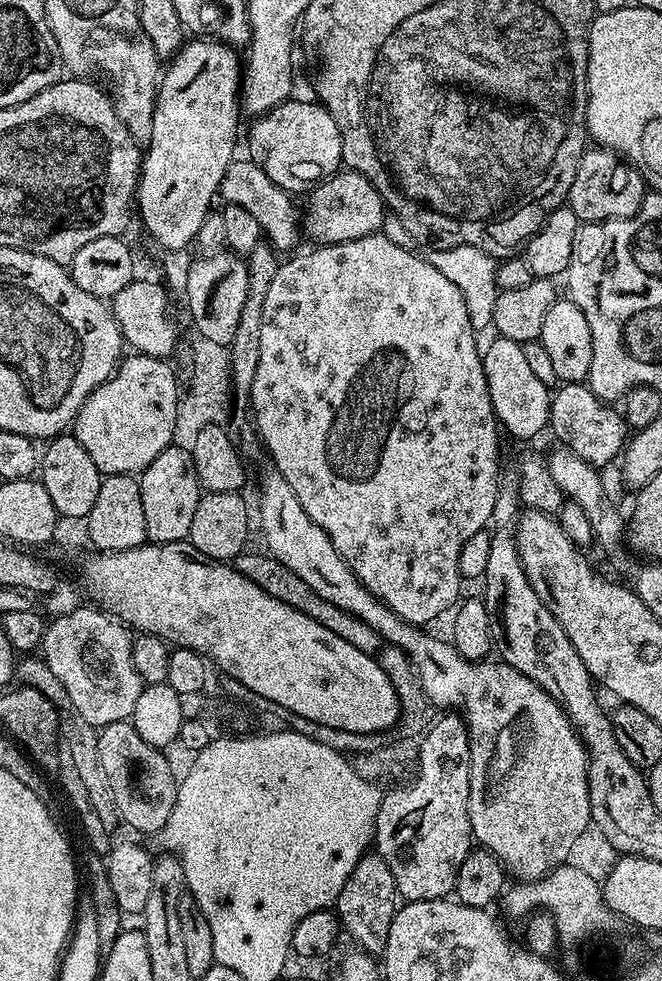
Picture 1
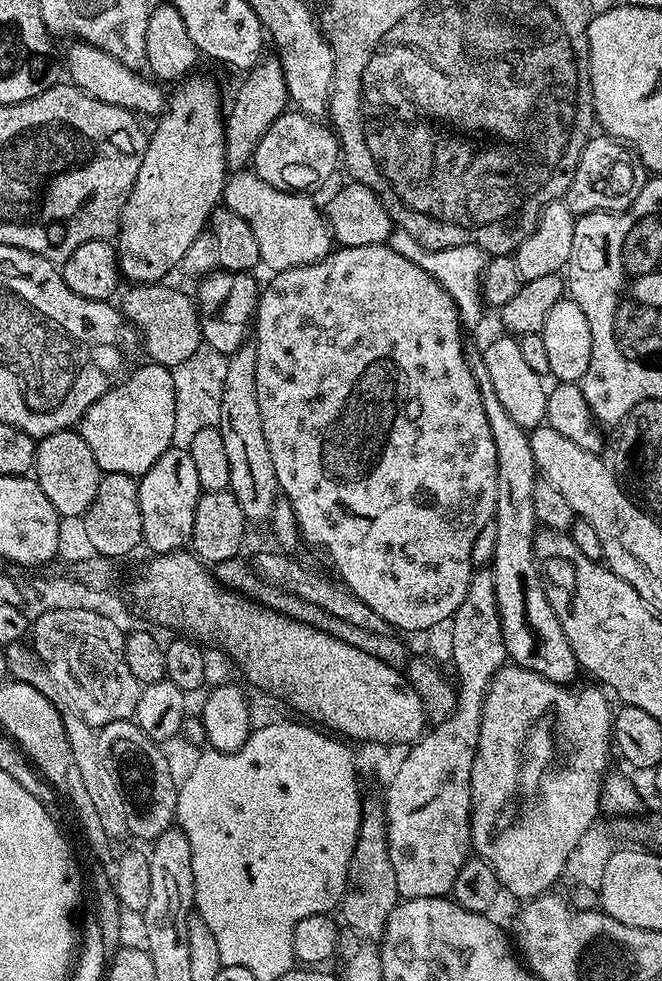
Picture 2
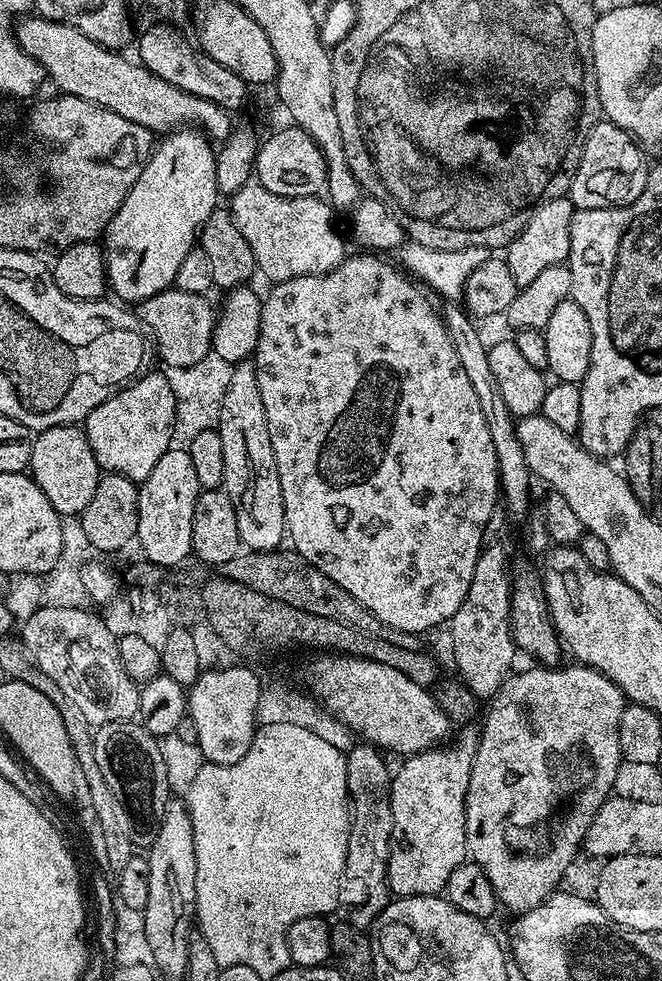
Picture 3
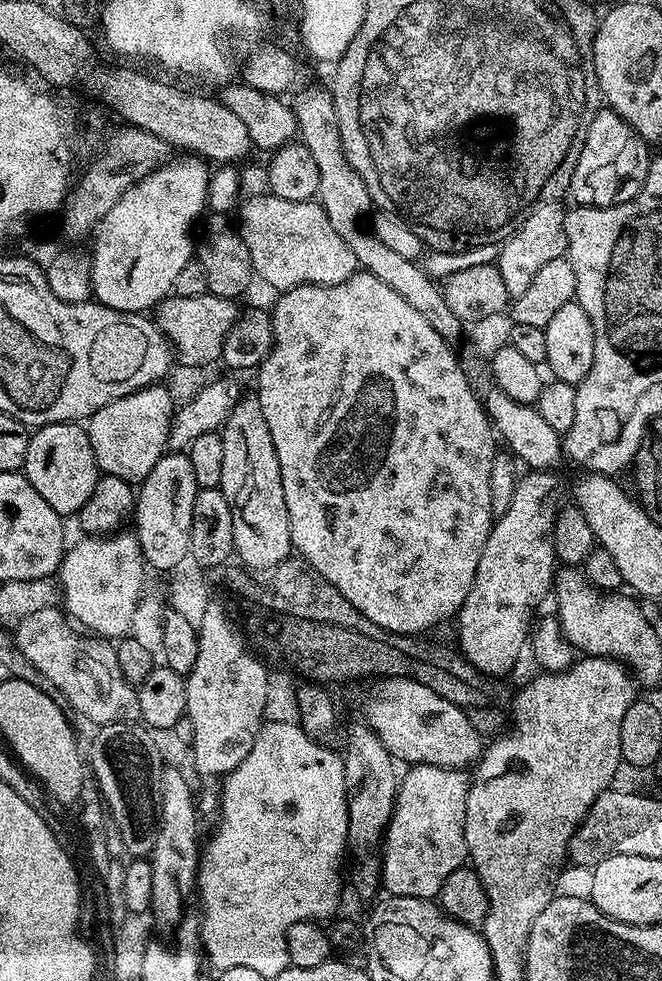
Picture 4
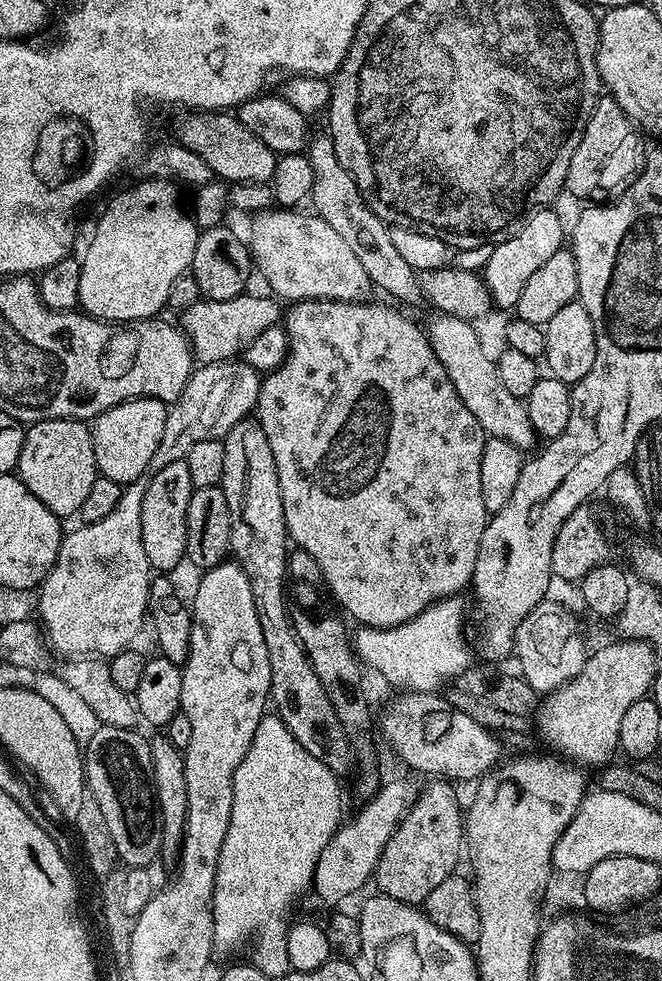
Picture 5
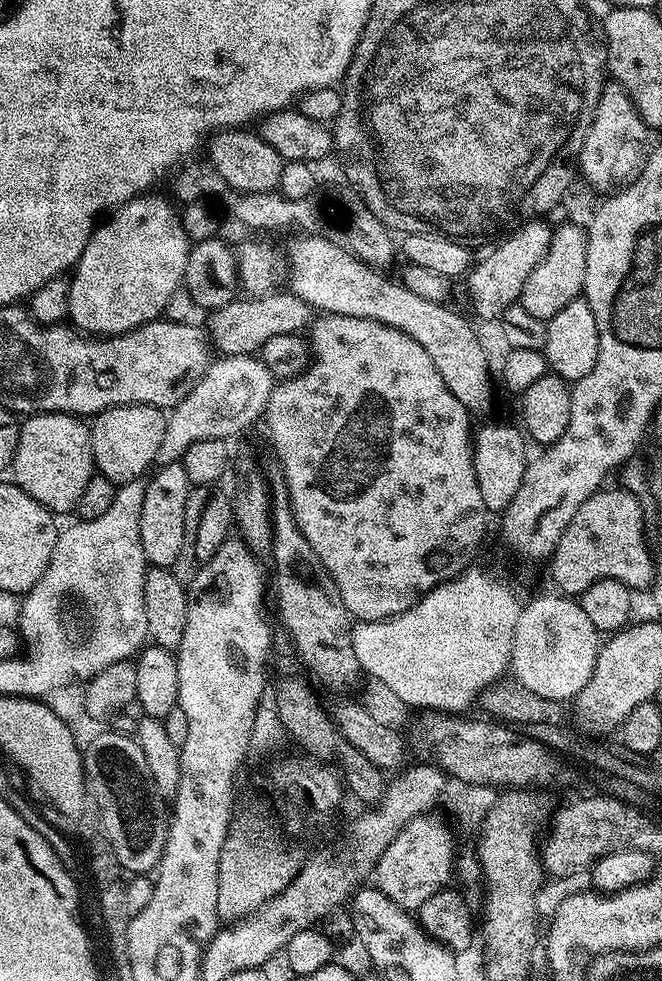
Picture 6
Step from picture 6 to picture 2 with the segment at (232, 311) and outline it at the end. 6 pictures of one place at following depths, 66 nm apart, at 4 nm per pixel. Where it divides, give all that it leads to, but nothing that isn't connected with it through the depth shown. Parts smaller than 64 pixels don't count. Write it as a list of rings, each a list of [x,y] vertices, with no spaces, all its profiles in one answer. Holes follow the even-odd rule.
[[[157,282],[155,284],[138,284],[127,289],[124,301],[118,307],[125,320],[133,329],[140,331],[144,339],[144,348],[148,351],[147,359],[154,364],[160,364],[171,370],[179,363],[186,362],[188,358],[201,346],[202,337],[200,334],[200,309],[193,297],[176,288],[171,288],[168,282]]]

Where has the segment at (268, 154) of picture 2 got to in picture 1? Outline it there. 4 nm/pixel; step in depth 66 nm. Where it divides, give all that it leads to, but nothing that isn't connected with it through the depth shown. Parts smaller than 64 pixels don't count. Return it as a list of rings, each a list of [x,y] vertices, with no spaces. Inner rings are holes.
[[[289,98],[274,106],[263,116],[255,117],[251,121],[252,129],[248,132],[247,155],[279,188],[289,194],[307,193],[313,186],[325,181],[329,176],[341,171],[344,155],[342,154],[342,138],[338,126],[334,122],[328,109],[319,102],[311,104],[308,100]]]

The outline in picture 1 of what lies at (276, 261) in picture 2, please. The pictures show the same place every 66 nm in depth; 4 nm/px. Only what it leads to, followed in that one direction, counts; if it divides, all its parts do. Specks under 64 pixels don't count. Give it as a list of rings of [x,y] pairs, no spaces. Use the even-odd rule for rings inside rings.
[[[250,158],[233,159],[232,163],[224,171],[224,177],[220,183],[219,199],[224,204],[237,204],[254,218],[254,222],[259,226],[263,239],[276,249],[277,253],[288,254],[293,251],[296,239],[301,239],[302,228],[298,223],[298,204],[291,195],[279,188],[258,165]],[[289,251],[289,252],[288,252]],[[288,252],[288,253],[284,253]]]

